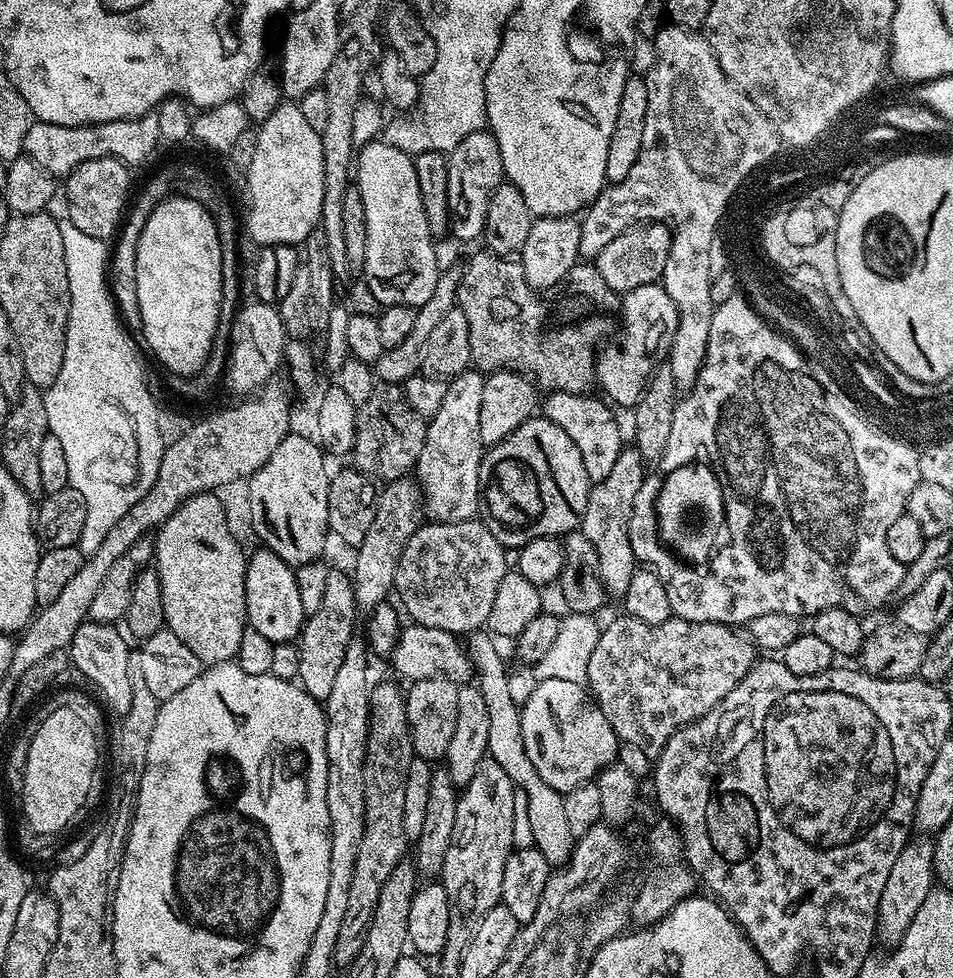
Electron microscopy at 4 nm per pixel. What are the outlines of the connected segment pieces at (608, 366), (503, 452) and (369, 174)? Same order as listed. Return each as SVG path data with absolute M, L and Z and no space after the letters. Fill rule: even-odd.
M663 283L638 286L623 293L618 313L620 341L617 344L605 343L596 357L596 384L613 405L621 404L627 410L635 409L644 387L652 379L653 371L657 367L656 359L669 355L672 335L675 334L679 321L680 315L674 306L674 298L666 294Z
M533 414L529 420L522 422L522 426L518 426L518 430L514 430L514 434L502 438L502 442L491 445L485 451L480 463L480 511L478 516L483 521L483 524L489 528L490 532L494 534L498 542L501 543L502 547L506 550L518 550L522 546L526 546L526 542L530 542L534 538L542 538L543 536L563 538L568 533L577 531L583 525L586 502L592 493L592 486L592 480L586 474L586 465L582 463L582 454L578 451L578 446L574 446L573 440L566 435L566 430L562 430L562 426L550 422L548 417L543 414Z
M383 138L369 140L354 156L354 186L360 191L362 206L366 214L366 258L362 269L362 280L370 286L374 298L381 306L410 306L421 308L430 302L434 286L442 271L436 261L436 248L432 245L434 229L428 224L426 210L422 206L422 190L418 190L418 170L413 157L407 152L390 146Z

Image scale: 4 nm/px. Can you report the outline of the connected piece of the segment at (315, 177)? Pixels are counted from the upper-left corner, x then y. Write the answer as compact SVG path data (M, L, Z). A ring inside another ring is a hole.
M281 102L278 110L270 118L259 121L257 145L254 158L250 162L246 183L248 182L248 228L247 235L255 244L271 246L274 244L303 245L304 239L317 228L322 214L323 196L323 158L322 138L303 116L299 103Z

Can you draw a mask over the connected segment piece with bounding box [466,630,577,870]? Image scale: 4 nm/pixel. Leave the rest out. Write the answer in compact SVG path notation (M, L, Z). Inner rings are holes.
M479 630L467 637L466 651L472 660L475 679L482 698L485 699L487 713L489 714L489 746L487 755L490 759L502 766L506 774L510 774L512 783L522 790L527 798L527 817L530 818L531 833L533 835L532 847L538 849L542 858L556 870L567 864L572 857L572 848L576 845L577 837L570 834L570 822L566 819L566 802L564 793L554 790L554 786L546 786L542 778L538 778L538 770L534 770L534 762L526 754L526 746L522 742L522 722L520 721L521 705L510 698L508 685L509 669L504 668L504 660L496 649L497 641L491 631Z

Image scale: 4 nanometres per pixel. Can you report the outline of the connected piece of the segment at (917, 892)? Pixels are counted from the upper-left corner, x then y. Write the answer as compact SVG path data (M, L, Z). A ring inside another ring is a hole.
M928 838L911 839L903 848L898 859L886 878L885 889L879 903L878 918L876 919L877 941L886 948L897 947L906 930L914 920L915 914L922 908L922 903L929 897L935 887L933 874L935 843Z

